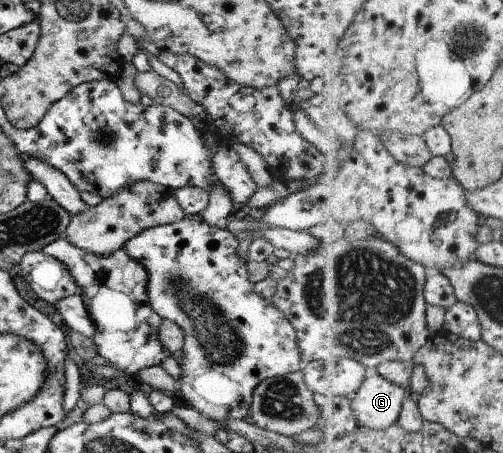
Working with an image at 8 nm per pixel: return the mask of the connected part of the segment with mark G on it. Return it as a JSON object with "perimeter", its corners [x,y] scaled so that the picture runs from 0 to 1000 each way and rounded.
{"perimeter":[[[746,819],[734,823],[722,852],[702,872],[698,894],[714,938],[771,949],[795,927],[811,876],[805,857]]]}

